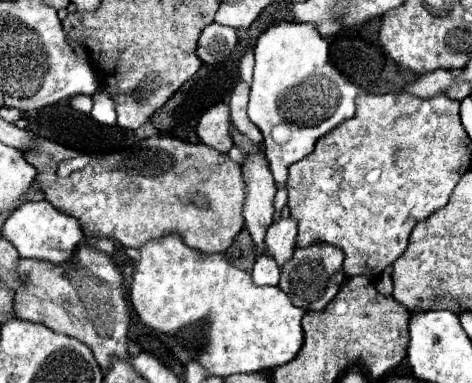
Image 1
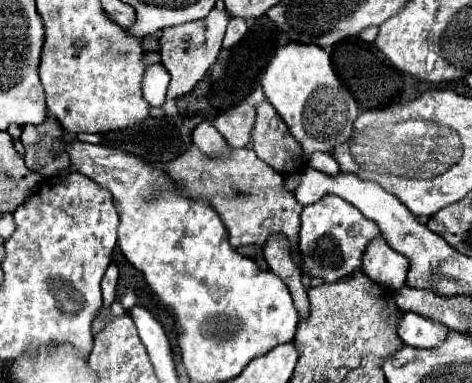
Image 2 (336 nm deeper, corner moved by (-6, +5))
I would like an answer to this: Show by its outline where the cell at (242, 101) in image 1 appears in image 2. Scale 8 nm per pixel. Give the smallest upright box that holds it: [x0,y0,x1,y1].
[252,99,300,175]

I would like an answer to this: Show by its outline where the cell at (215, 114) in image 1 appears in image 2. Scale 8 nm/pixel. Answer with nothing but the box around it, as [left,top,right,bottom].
[212,103,254,147]

